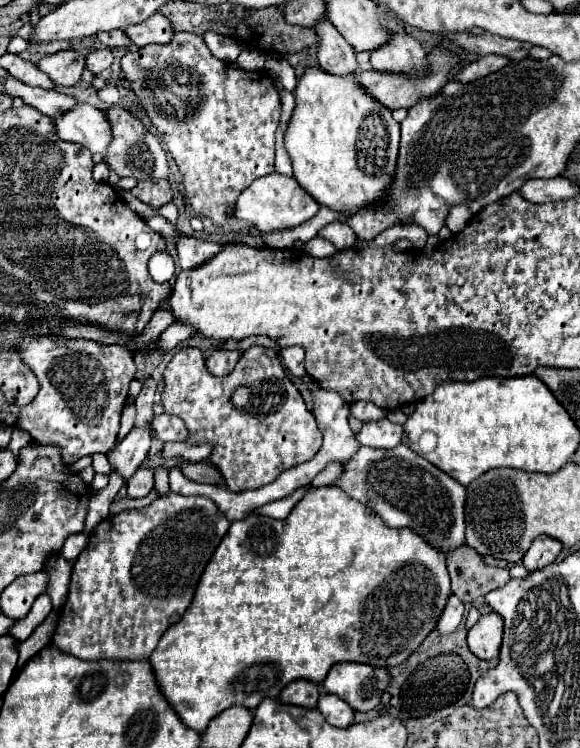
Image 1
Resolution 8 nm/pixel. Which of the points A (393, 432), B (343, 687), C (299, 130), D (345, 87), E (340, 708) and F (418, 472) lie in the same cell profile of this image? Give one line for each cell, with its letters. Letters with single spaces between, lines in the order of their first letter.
A
B
C D
E
F

